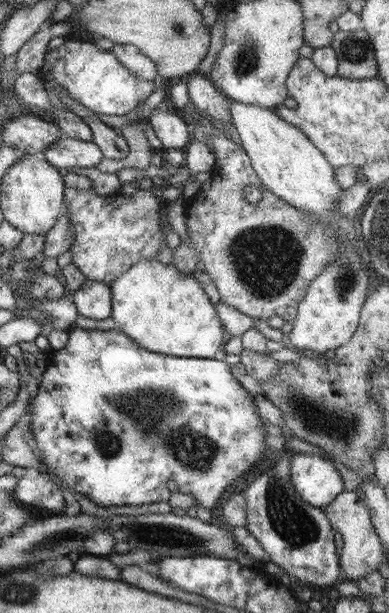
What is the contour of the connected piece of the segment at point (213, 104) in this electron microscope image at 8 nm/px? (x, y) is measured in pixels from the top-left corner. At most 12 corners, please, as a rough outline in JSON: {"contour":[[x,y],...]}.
{"contour":[[191,74],[189,100],[213,120],[232,123],[231,100],[207,77]]}

